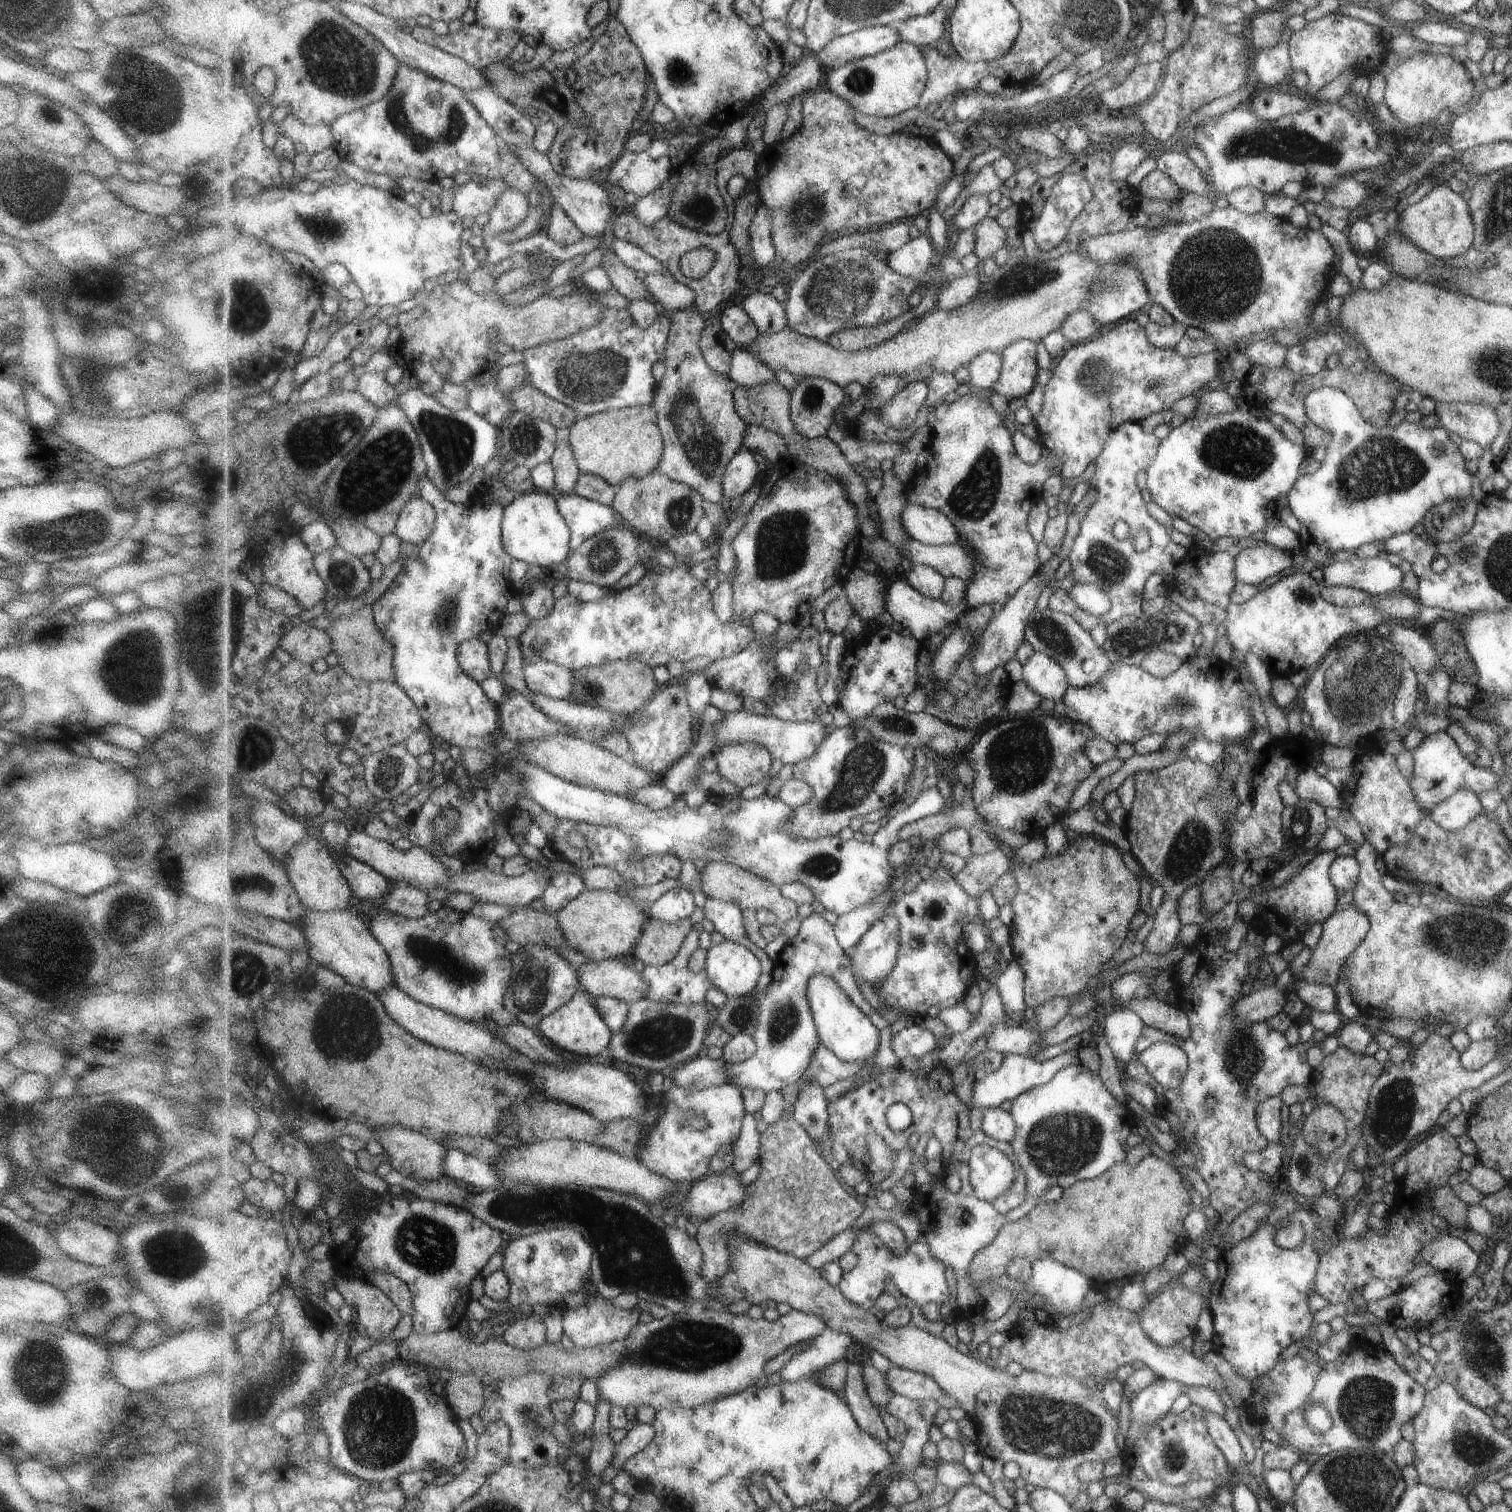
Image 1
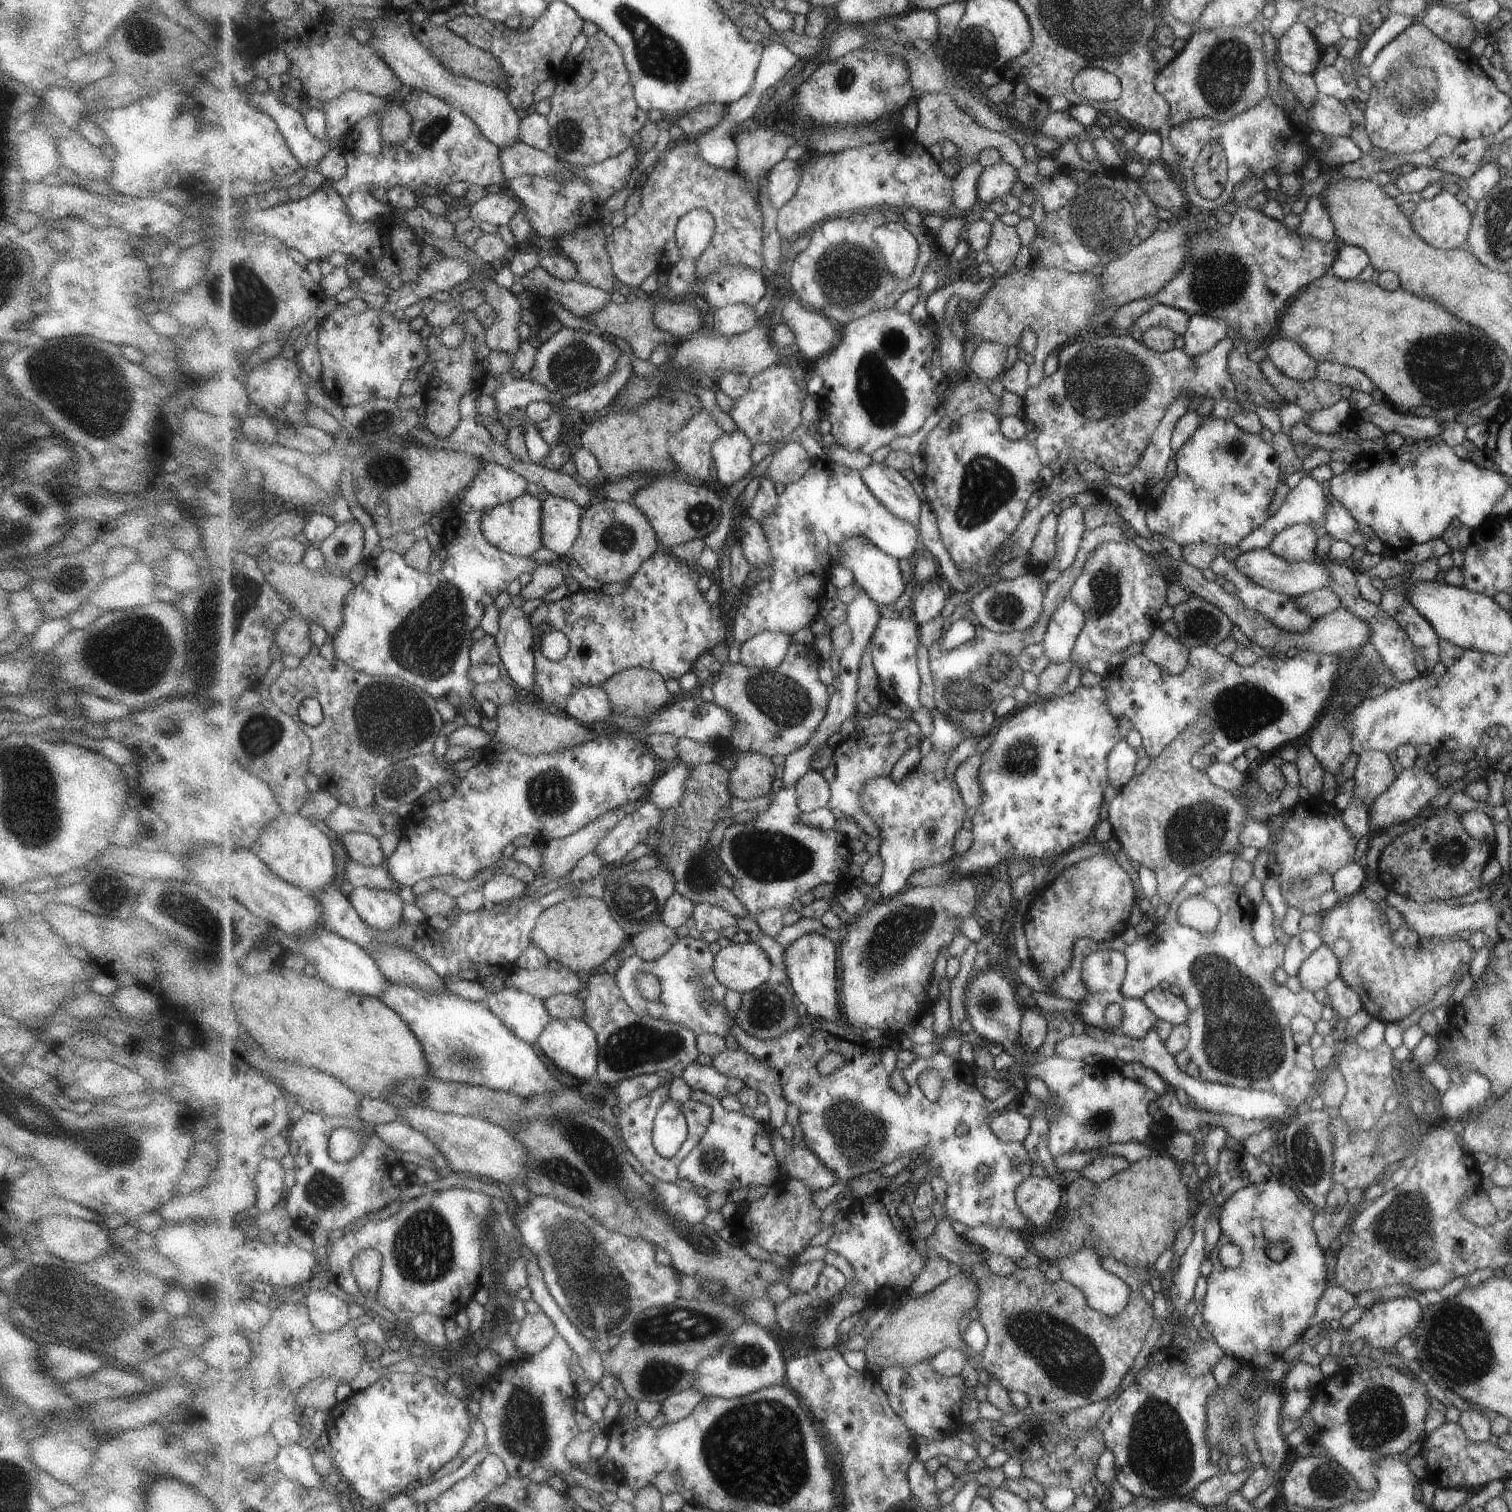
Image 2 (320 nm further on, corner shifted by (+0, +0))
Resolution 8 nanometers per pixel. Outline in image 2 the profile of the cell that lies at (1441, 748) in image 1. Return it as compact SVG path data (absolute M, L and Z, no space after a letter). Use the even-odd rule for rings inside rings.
M1411 766L1401 770L1396 776L1394 782L1389 786L1388 790L1383 792L1379 799L1377 799L1368 808L1369 829L1373 833L1373 829L1380 832L1381 829L1406 823L1413 819L1420 810L1425 810L1430 805L1430 801L1434 799L1437 794L1440 794L1446 787L1453 782L1439 782L1437 780L1436 772L1430 773L1424 768Z

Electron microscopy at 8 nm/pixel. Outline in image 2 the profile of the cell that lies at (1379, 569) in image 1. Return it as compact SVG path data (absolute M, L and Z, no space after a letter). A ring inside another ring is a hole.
M1265 548L1241 553L1233 560L1233 564L1237 566L1239 572L1247 574L1247 578L1251 578L1255 584L1286 596L1301 596L1311 590L1323 588L1327 584L1327 570L1325 570L1324 561L1285 562L1277 558L1275 554L1269 554Z

